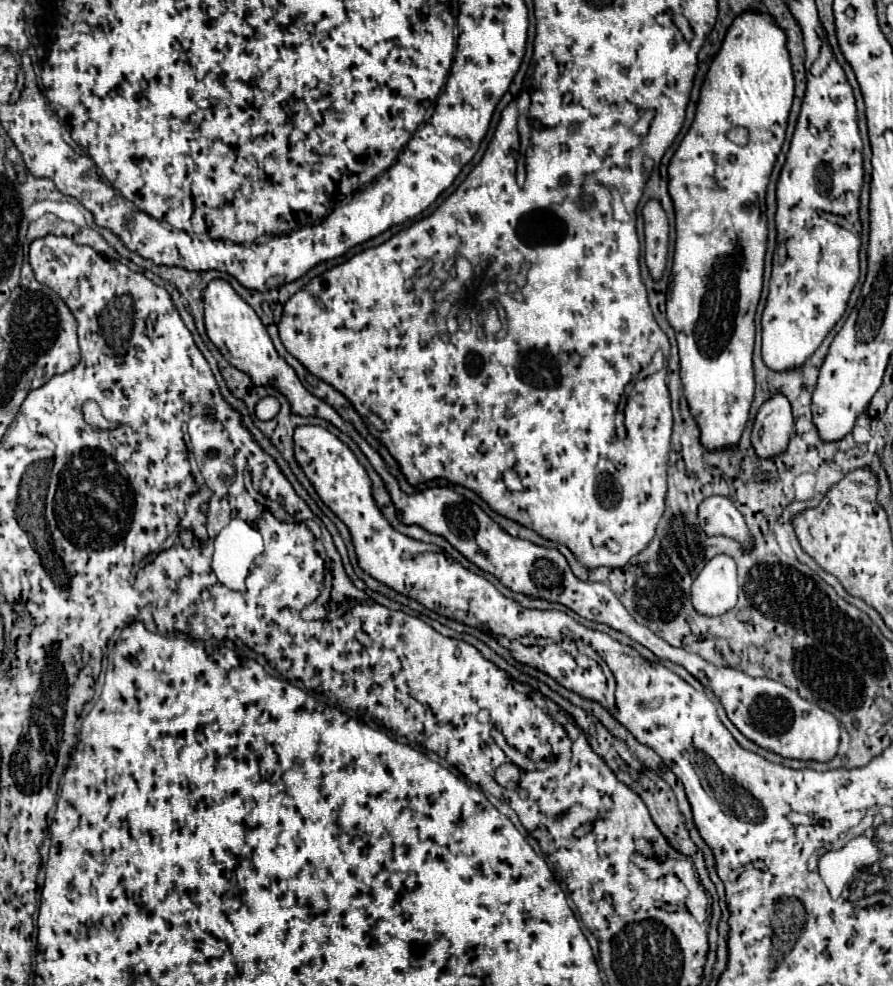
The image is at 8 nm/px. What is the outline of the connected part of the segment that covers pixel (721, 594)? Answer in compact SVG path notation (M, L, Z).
M710 560L692 584L692 606L698 614L720 616L736 606L738 582L726 580L726 560Z

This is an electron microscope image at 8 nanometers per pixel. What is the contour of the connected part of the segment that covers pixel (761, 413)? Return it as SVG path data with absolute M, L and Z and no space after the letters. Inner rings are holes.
M774 394L758 410L752 428L752 448L760 458L774 458L788 448L794 432L790 402L782 394Z

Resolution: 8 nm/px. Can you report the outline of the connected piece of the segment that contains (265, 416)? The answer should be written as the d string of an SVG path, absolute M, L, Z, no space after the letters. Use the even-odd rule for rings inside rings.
M266 396L266 398L262 398L262 400L256 404L256 416L258 416L260 420L270 420L270 418L274 418L274 416L278 414L278 410L280 410L280 404L278 404L278 400L276 400L274 396Z

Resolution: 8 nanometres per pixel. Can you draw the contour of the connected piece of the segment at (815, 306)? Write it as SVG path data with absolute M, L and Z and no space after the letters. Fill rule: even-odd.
M832 62L822 76L812 76L808 72L808 86L798 116L796 130L776 184L776 230L782 238L778 248L786 250L784 260L776 260L772 266L770 294L762 314L762 358L764 364L774 372L784 372L790 368L800 368L816 352L828 332L844 316L852 288L860 278L860 190L864 182L862 168L862 138L856 124L854 94L846 80L844 70ZM828 216L844 218L852 228L844 228L838 220L828 220Z

